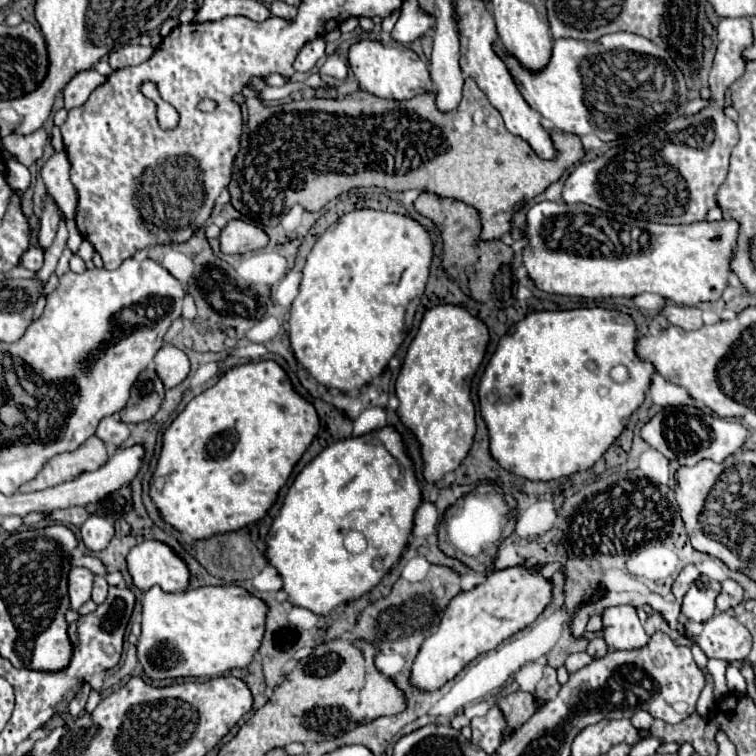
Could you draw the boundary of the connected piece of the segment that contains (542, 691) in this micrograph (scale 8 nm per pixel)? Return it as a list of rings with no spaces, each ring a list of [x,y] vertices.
[[[545,665],[545,669],[543,669],[543,677],[541,677],[541,681],[537,683],[535,693],[533,693],[535,699],[541,701],[541,703],[551,701],[551,699],[559,693],[559,689],[561,689],[561,685],[559,685],[559,681],[557,681],[557,671],[555,671],[553,667]]]

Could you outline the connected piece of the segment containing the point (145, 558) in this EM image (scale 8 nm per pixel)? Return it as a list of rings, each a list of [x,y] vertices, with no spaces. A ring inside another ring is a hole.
[[[151,539],[135,545],[127,563],[133,583],[141,591],[147,591],[153,585],[159,585],[167,593],[185,591],[189,587],[191,573],[187,563],[161,541]]]

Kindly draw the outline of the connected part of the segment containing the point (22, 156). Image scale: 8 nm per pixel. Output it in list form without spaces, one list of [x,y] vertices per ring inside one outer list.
[[[43,129],[27,135],[27,137],[21,137],[21,135],[9,135],[3,139],[3,145],[9,153],[13,153],[17,157],[17,161],[21,161],[23,165],[31,165],[33,161],[41,159],[43,155],[43,147],[47,143],[47,133]]]

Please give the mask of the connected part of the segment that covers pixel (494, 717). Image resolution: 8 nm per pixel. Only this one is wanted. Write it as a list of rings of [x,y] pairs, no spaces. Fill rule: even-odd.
[[[493,705],[483,717],[473,717],[471,719],[471,729],[473,729],[473,743],[477,743],[485,753],[493,755],[499,745],[503,743],[503,735],[507,729],[507,719],[499,705]]]

